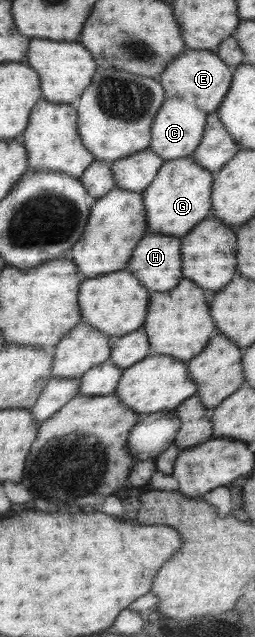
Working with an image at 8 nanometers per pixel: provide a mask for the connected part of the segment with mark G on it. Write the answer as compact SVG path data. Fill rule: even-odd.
M190 157L163 162L153 182L142 193L149 234L181 238L212 211L211 187L215 173L201 167Z

